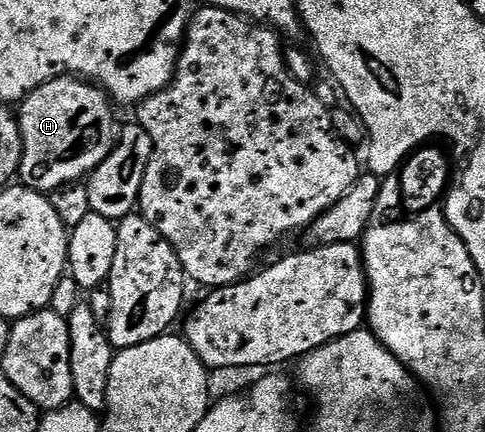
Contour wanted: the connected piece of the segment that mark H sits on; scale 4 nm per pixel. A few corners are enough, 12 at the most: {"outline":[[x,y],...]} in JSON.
{"outline":[[51,79],[19,104],[19,182],[51,193],[116,147],[105,91]]}

